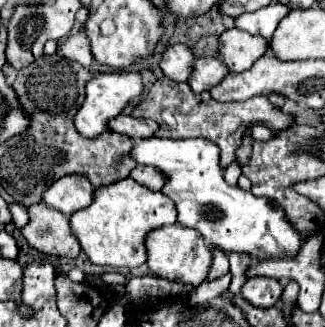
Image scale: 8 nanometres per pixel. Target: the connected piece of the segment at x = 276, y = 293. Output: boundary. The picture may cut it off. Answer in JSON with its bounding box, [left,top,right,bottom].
[241,276,283,306]

